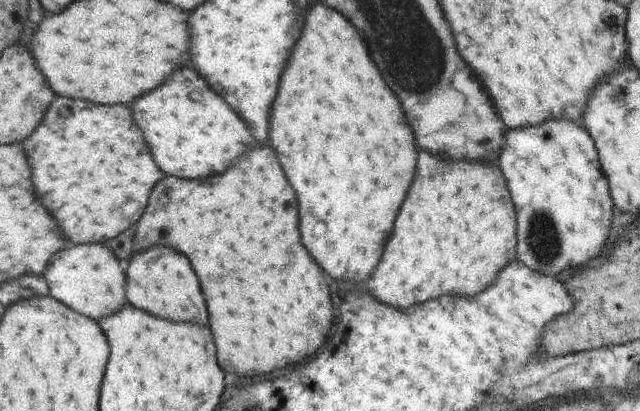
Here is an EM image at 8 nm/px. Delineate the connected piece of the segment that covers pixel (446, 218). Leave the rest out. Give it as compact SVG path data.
M421 151L421 171L419 171L419 163L417 163L417 177L409 189L409 197L405 199L401 213L397 215L395 227L393 227L393 235L385 245L385 251L382 253L379 263L376 265L376 270L373 275L365 281L365 288L370 291L370 294L378 299L382 304L393 306L398 310L407 310L411 305L422 304L429 300L439 300L443 296L450 295L455 298L455 295L460 295L461 298L476 296L482 290L487 289L496 279L498 273L511 262L516 259L516 209L508 190L508 185L499 166L495 164L480 164L479 162L467 162L461 160L458 162L449 163L443 159L437 159L435 155L429 155L425 151Z

